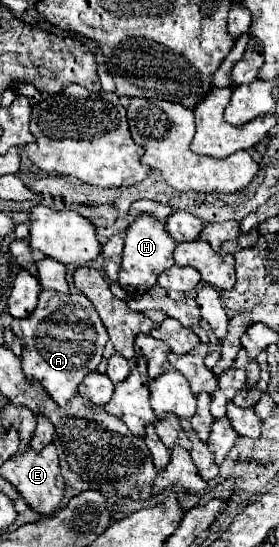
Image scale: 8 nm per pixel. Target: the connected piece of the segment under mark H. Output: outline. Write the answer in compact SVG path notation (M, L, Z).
M139 216L135 218L135 222L127 228L127 236L125 236L125 248L123 248L123 262L121 262L121 270L119 270L119 286L131 296L131 298L139 298L143 296L151 286L155 286L157 276L165 270L169 270L175 262L171 258L175 248L173 238L167 234L165 226L161 222L157 222L151 216Z

